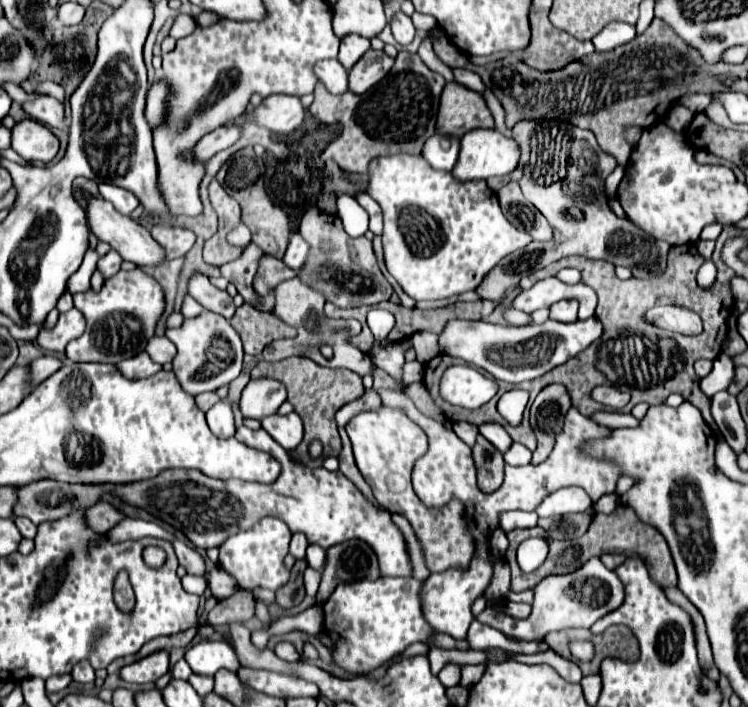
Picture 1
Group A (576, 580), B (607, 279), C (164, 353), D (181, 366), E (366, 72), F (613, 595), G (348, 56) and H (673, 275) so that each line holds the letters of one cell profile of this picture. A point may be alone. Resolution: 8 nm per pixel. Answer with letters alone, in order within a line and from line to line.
A F
B H
C
D
E
G

